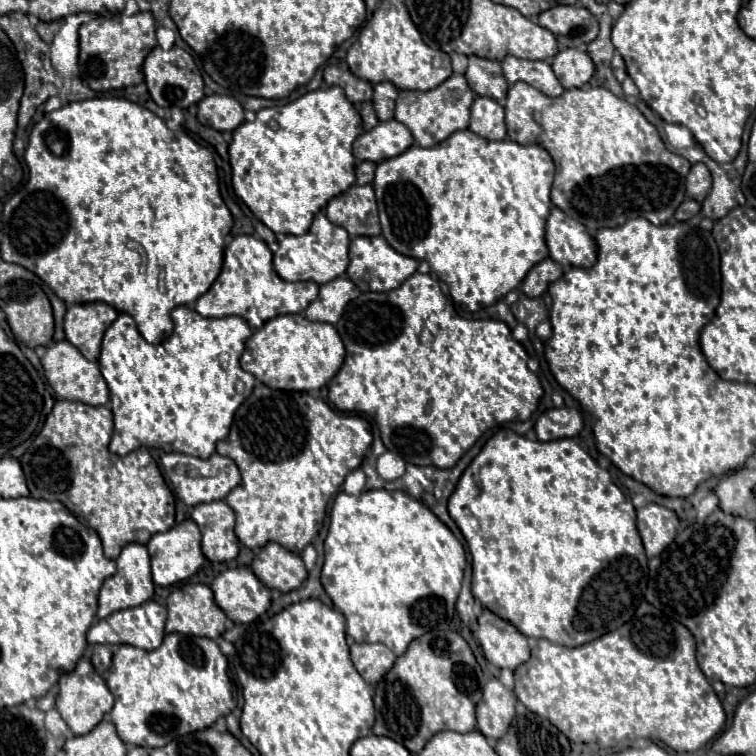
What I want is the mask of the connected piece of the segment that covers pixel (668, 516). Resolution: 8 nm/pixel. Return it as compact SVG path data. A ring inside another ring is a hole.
M649 503L637 509L637 529L649 559L657 557L675 539L677 527L679 527L677 515L663 505Z

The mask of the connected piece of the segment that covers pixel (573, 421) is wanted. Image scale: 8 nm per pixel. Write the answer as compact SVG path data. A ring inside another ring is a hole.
M549 409L545 411L537 423L535 433L539 441L553 441L553 439L565 439L575 437L583 429L583 417L575 409Z

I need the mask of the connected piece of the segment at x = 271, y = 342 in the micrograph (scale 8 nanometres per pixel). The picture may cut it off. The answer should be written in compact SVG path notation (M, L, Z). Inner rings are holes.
M279 315L257 329L241 357L241 367L271 389L311 391L331 381L345 359L345 347L337 329L329 323L315 323L303 315Z

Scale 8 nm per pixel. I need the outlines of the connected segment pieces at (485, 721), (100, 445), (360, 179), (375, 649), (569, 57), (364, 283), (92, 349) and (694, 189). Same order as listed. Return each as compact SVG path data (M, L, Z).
M491 679L485 685L481 703L477 705L479 731L487 739L495 741L501 739L515 717L515 705L517 705L515 693L507 689L499 679Z
M57 401L45 427L31 443L31 449L23 455L23 471L27 477L27 485L31 497L47 499L47 501L61 501L71 513L77 517L85 517L89 527L101 537L105 557L117 559L121 549L127 543L141 543L147 541L155 533L169 531L175 523L175 497L165 485L165 479L147 451L147 447L135 449L133 453L121 457L109 451L109 439L113 435L113 415L107 407L91 407L77 401Z
M361 161L357 163L357 185L367 185L373 181L375 175L375 163L373 161Z
M353 643L351 645L351 661L359 675L369 683L377 685L383 675L393 667L395 653L383 643Z
M563 49L553 57L553 71L565 89L573 89L589 83L595 67L585 51Z
M355 237L349 247L349 267L347 277L361 287L361 291L391 291L399 287L409 275L413 275L419 267L419 261L413 257L405 257L397 253L389 243L379 237Z
M107 303L71 305L65 315L65 335L89 361L97 361L101 339L119 313Z
M695 163L687 175L687 197L703 203L711 189L711 173L703 163Z

